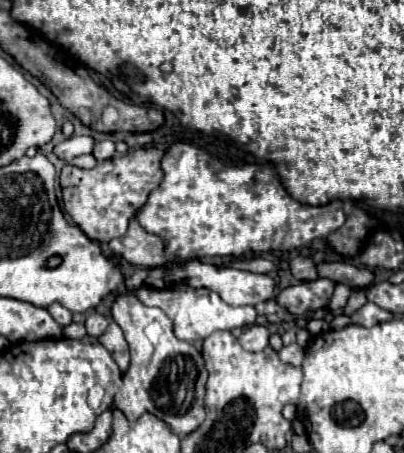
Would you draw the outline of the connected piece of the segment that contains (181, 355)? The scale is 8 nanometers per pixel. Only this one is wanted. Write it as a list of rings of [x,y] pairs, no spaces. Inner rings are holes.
[[[147,270],[133,272],[125,280],[127,292],[119,294],[111,306],[111,316],[121,326],[131,350],[131,364],[129,370],[123,374],[123,384],[115,394],[113,404],[129,420],[137,420],[143,412],[151,412],[157,418],[165,420],[175,434],[179,436],[191,434],[205,420],[203,396],[205,396],[207,370],[203,366],[201,352],[197,352],[193,344],[175,338],[173,322],[167,318],[167,314],[159,308],[145,306],[133,294],[133,290],[139,288],[145,278]],[[153,352],[155,360],[151,360]]]

